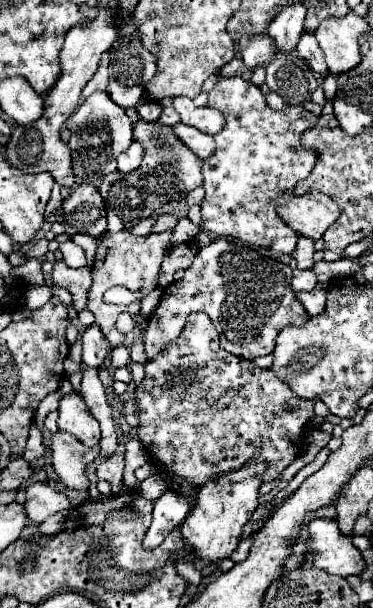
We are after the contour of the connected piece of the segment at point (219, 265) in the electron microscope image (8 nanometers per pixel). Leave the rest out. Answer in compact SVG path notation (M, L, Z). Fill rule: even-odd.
M217 239L211 245L203 247L197 253L191 267L187 267L185 277L181 281L171 283L167 289L163 289L163 299L157 305L157 309L151 313L149 325L145 329L147 357L151 359L167 343L173 343L175 337L179 337L179 333L183 331L185 319L197 311L203 311L211 317L213 325L217 327L217 331L221 335L221 347L237 357L243 357L243 359L255 359L255 357L263 357L263 355L273 353L275 339L283 327L303 325L309 319L309 315L303 311L303 307L295 299L295 291L291 289L291 267L289 265L285 265L277 259L265 257L259 251L249 249L241 243L231 243L227 239Z

